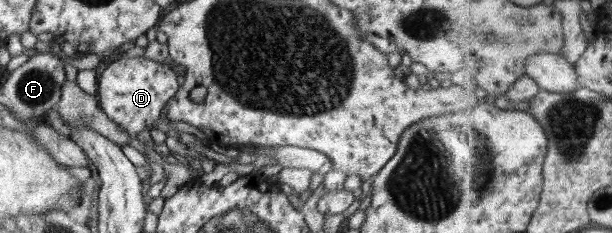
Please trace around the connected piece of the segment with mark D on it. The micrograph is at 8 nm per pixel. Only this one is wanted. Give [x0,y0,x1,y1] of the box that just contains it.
[98,54,179,136]

